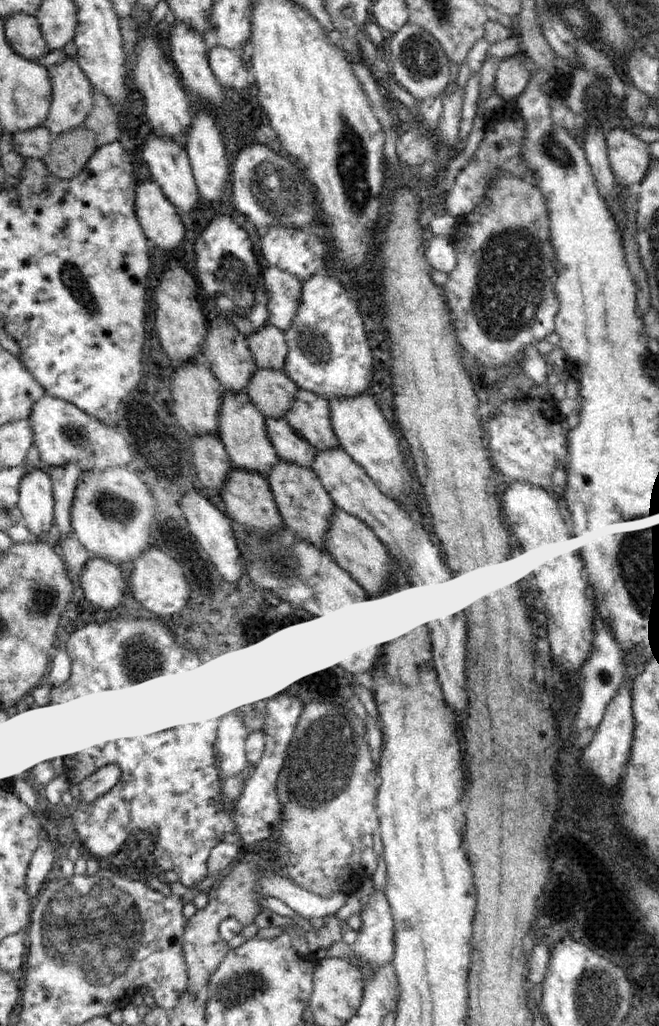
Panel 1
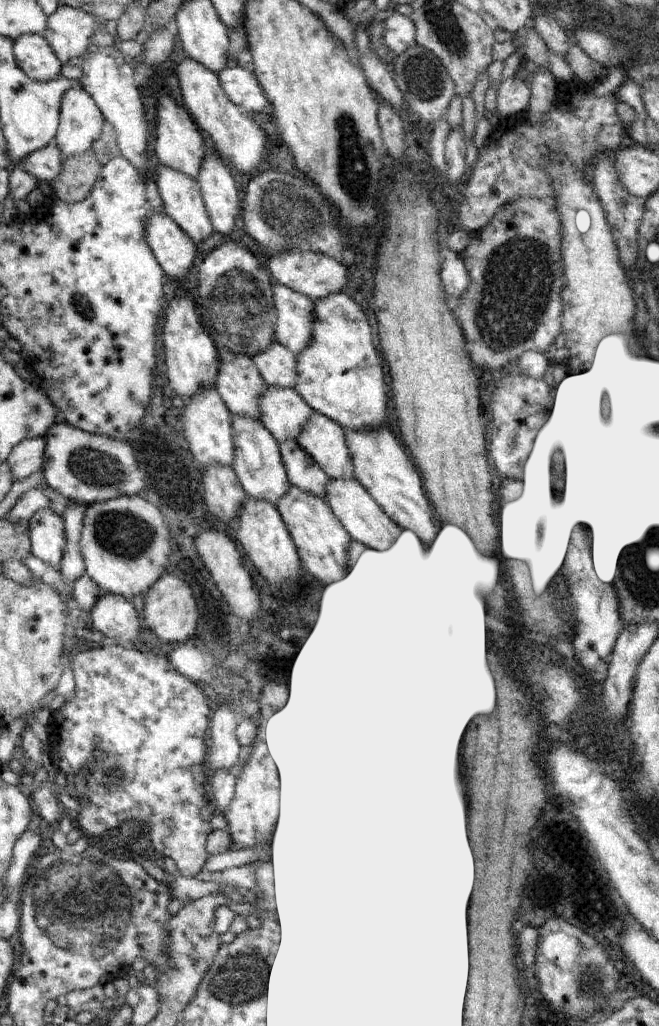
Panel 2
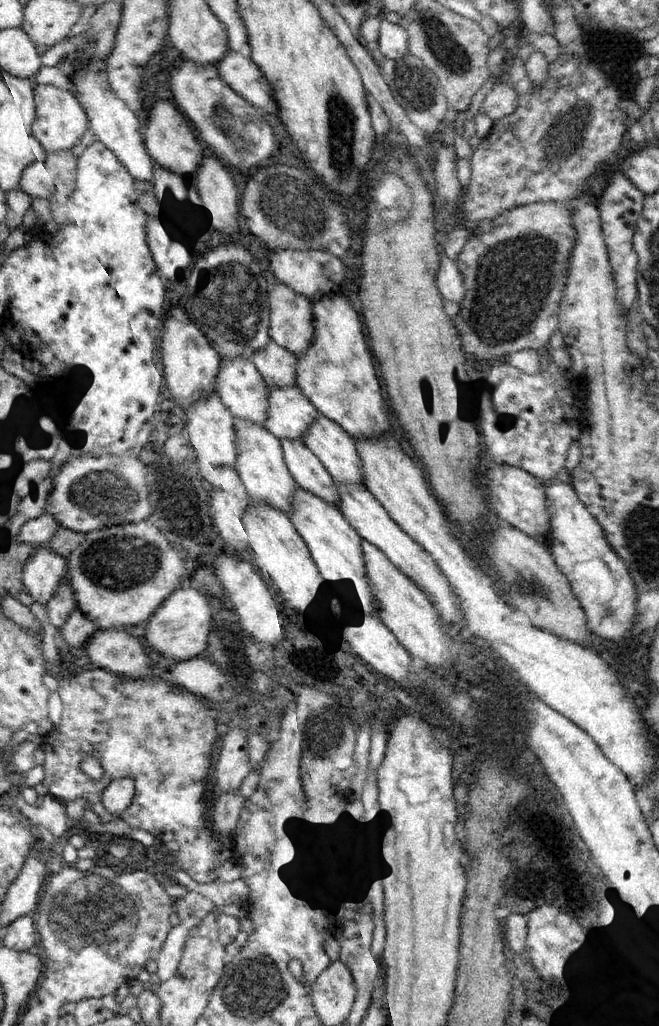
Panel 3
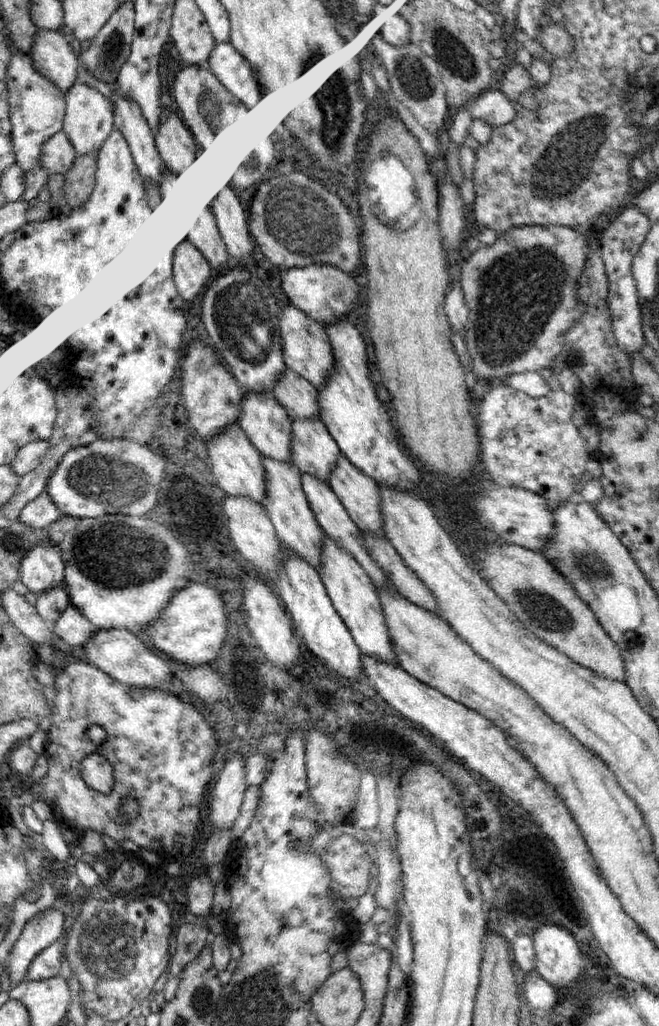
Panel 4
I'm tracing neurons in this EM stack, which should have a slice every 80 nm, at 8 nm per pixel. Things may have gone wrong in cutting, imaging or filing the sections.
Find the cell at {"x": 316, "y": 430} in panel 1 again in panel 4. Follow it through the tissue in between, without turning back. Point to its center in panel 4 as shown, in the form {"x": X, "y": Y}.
{"x": 359, "y": 495}

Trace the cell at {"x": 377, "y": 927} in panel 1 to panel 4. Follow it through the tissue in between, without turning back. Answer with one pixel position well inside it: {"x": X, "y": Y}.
{"x": 371, "y": 961}

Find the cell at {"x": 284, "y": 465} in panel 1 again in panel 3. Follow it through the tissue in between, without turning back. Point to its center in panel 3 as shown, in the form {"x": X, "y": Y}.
{"x": 334, "y": 546}

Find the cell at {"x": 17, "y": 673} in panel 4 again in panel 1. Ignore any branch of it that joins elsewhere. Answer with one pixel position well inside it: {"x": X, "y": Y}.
{"x": 3, "y": 611}

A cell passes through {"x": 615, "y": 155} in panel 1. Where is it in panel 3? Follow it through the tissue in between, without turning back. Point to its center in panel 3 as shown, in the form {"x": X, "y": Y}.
{"x": 649, "y": 170}

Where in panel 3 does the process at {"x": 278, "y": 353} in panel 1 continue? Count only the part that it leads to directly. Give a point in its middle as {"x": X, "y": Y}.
{"x": 278, "y": 367}

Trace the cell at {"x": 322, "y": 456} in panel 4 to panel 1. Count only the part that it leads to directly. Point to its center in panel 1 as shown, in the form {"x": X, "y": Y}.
{"x": 273, "y": 393}

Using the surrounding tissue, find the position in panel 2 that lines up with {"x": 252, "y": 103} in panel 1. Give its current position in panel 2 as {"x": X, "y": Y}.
{"x": 259, "y": 122}

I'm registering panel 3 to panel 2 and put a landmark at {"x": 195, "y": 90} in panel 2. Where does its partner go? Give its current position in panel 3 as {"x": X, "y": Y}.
{"x": 185, "y": 76}

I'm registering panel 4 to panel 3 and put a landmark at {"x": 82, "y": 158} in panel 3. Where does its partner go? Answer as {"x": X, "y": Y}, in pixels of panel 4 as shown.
{"x": 103, "y": 152}

